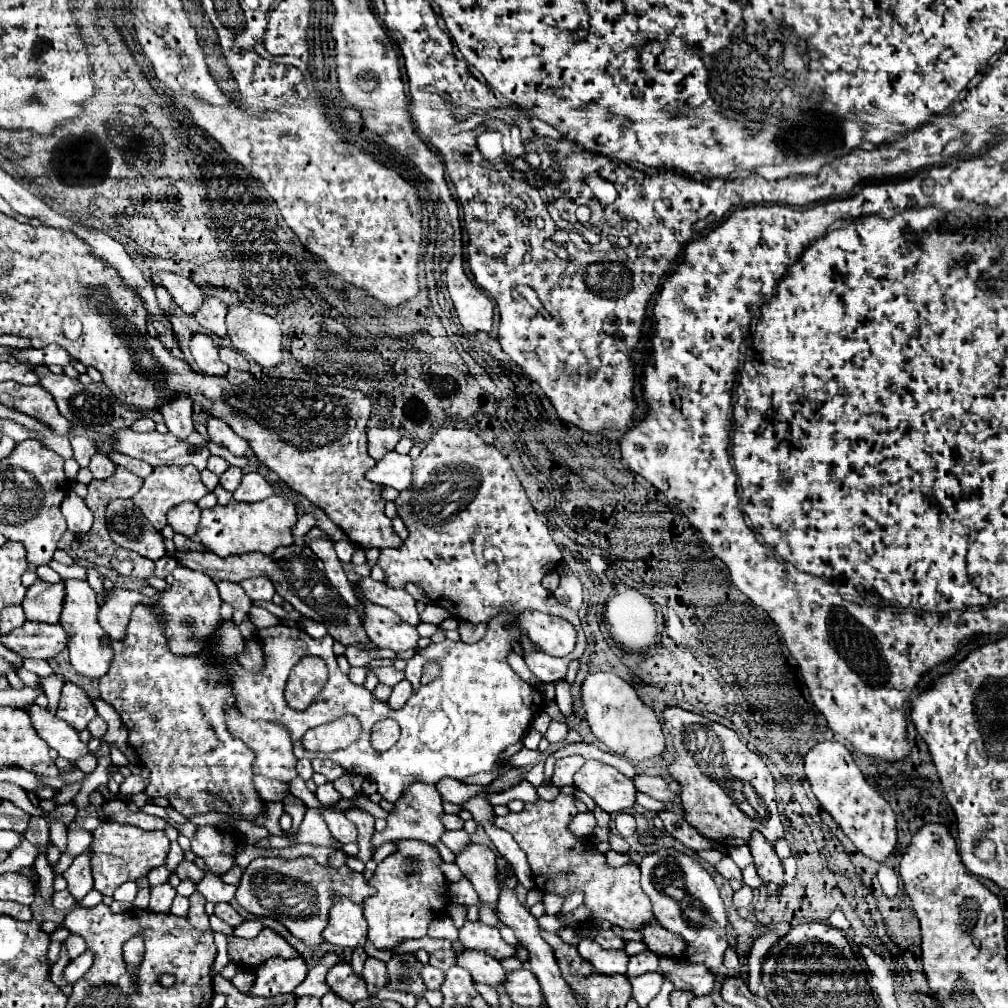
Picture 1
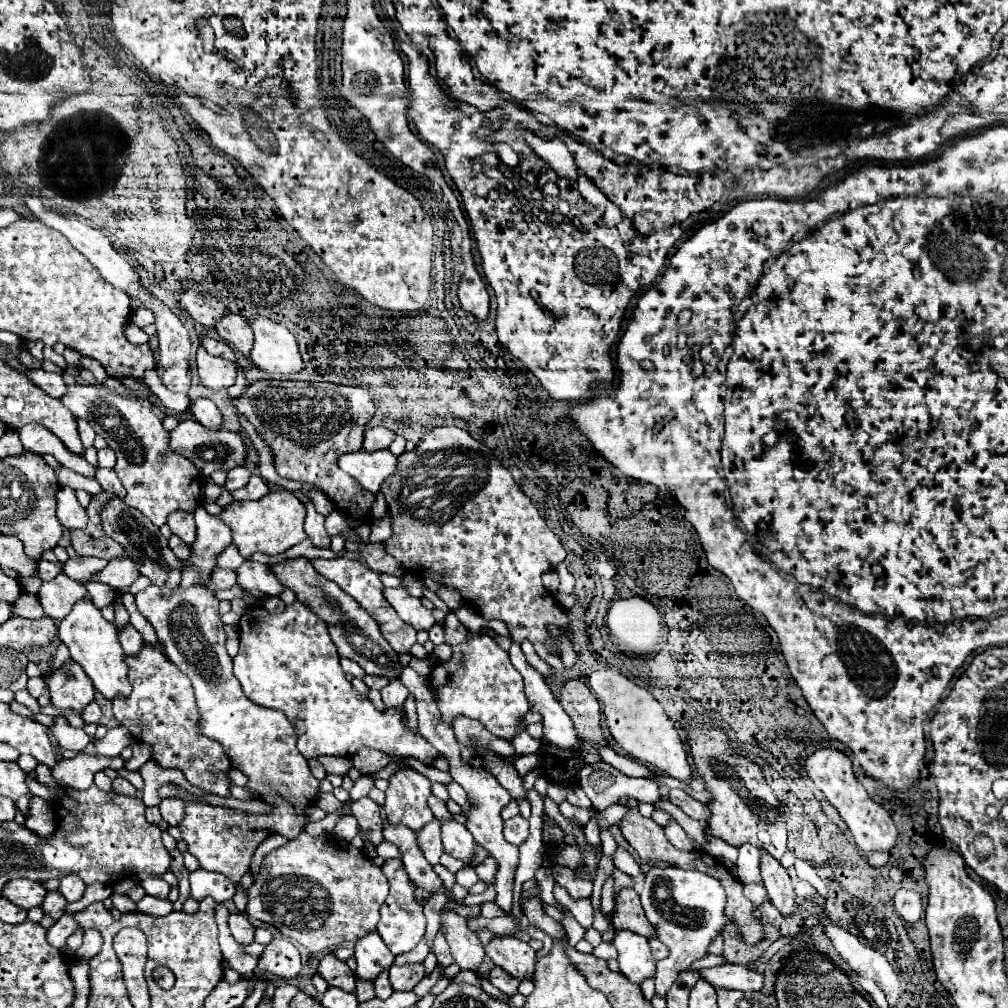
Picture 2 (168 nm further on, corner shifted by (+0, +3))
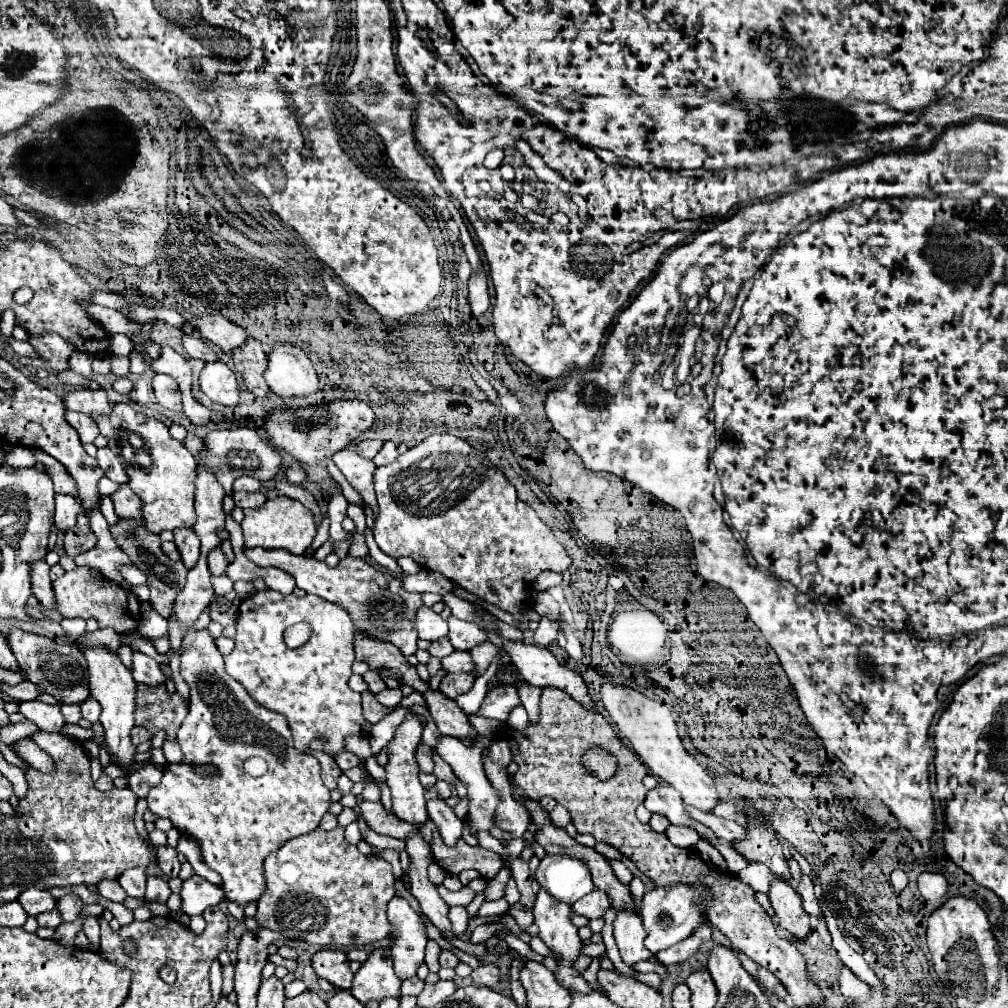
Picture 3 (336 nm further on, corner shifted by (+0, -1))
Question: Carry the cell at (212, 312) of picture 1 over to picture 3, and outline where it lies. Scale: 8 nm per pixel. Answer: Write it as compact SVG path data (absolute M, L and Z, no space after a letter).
M248 338L244 348L236 350L232 354L232 360L234 360L236 372L244 378L246 388L254 396L264 398L270 392L270 388L264 382L264 366L268 364L268 356L266 356L262 344L258 340L254 340L254 338Z

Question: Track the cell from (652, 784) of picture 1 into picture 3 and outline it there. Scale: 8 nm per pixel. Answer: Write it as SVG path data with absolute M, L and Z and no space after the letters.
M686 806L686 812L688 812L692 818L696 818L698 822L702 822L704 826L712 828L712 832L714 832L720 840L724 840L724 842L728 842L728 844L734 844L734 842L744 840L746 828L738 826L738 824L732 822L732 820L718 818L718 816L714 816L714 814L708 814L708 812L696 810L696 808L692 808L692 806Z

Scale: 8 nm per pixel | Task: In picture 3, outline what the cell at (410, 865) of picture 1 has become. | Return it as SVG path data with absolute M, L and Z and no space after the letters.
M392 898L388 904L388 918L394 926L392 936L392 958L394 970L400 980L416 976L418 968L424 962L424 948L426 948L426 932L418 912L404 898Z

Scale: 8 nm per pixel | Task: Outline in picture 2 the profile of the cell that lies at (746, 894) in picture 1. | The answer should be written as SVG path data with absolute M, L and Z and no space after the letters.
M746 884L746 886L744 886L744 896L746 896L754 906L766 902L766 890L762 888L762 884Z

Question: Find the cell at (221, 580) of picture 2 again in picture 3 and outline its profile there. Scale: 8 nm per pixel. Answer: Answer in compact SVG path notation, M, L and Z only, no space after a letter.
M216 548L216 550L208 552L208 568L210 568L212 574L216 574L216 576L224 574L226 566L228 566L228 560L226 560L222 548Z

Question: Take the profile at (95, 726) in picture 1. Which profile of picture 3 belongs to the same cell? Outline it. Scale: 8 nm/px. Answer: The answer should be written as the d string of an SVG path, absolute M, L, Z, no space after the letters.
M90 696L84 700L82 704L82 718L86 718L88 722L98 722L100 716L100 704Z

